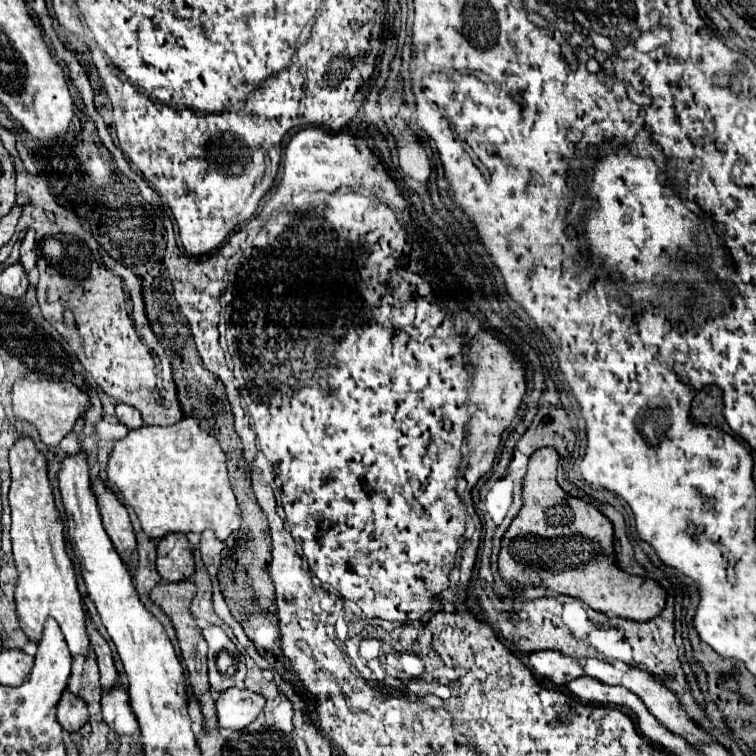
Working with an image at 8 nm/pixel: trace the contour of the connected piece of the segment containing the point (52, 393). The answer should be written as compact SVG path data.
M16 380L12 386L12 410L16 420L26 420L30 422L38 434L40 440L46 446L58 446L60 440L72 430L74 420L90 406L88 396L82 394L74 384L70 382L52 382L52 380Z

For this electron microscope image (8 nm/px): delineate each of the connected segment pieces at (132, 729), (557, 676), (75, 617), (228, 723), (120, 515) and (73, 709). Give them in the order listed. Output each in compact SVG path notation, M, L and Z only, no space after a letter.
M116 686L114 690L110 690L108 694L102 696L102 716L104 716L104 722L118 736L128 736L132 740L140 738L138 722L130 708L128 692L122 686Z
M542 650L542 652L532 652L528 656L528 666L534 674L548 678L556 686L564 686L570 680L584 676L580 660L562 656L556 650Z
M20 438L10 450L10 508L12 508L12 556L18 572L16 582L16 612L20 628L24 634L38 642L42 638L42 628L48 618L54 618L68 642L72 656L88 656L90 638L86 632L86 614L82 596L76 588L76 574L72 560L66 554L62 520L58 518L52 488L46 472L46 458L36 450L30 438Z
M228 688L216 700L218 724L230 730L242 730L264 708L264 698L246 688Z
M100 478L92 480L92 488L94 488L96 496L98 496L102 522L104 522L104 528L106 528L116 552L120 556L124 556L128 552L132 554L136 550L136 536L134 536L134 528L132 528L132 522L130 522L130 516L128 516L126 508L102 484Z
M64 690L58 702L58 722L66 732L78 732L88 722L86 704L68 690Z

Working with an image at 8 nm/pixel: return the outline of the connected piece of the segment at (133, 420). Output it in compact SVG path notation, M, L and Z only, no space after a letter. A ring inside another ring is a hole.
M118 404L116 406L116 416L128 428L140 428L140 426L144 426L144 422L140 418L140 412L136 408L128 406L128 404Z

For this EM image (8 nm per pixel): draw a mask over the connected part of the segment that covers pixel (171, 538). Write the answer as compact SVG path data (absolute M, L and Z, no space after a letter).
M168 534L158 542L156 570L166 582L188 580L194 572L192 548L186 540L186 534Z

